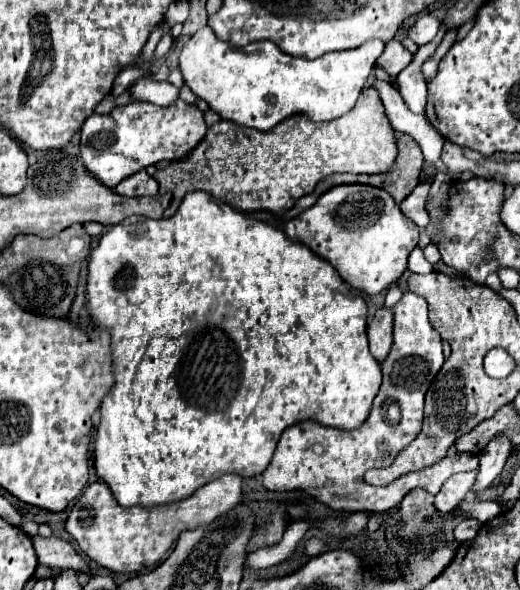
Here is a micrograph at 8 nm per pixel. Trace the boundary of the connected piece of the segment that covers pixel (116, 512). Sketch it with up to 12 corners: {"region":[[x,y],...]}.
{"region":[[227,474],[175,504],[123,508],[85,486],[65,528],[113,572],[159,564],[183,530],[241,502]]}

